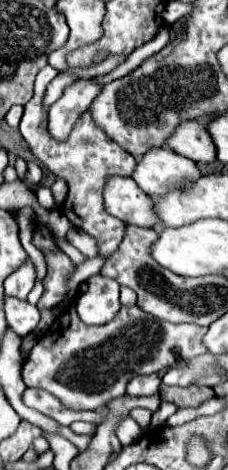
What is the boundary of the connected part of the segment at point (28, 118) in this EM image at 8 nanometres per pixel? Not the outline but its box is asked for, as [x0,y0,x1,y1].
[21,66,137,257]

